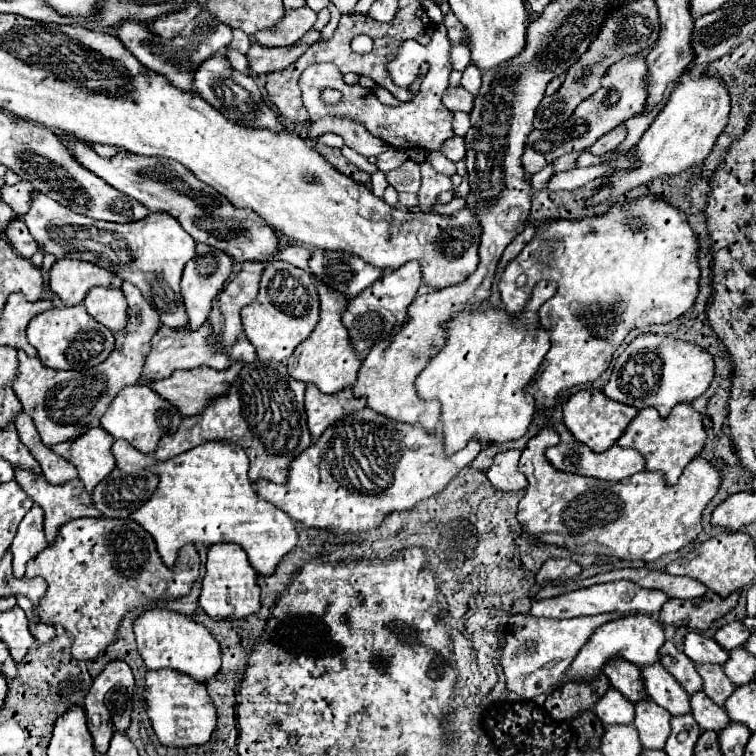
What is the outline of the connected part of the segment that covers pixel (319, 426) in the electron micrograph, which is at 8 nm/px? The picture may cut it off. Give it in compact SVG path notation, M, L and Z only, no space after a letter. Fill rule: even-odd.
M307 385L305 411L307 411L307 423L311 435L317 439L329 425L345 417L357 401L359 399L355 399L351 387L341 389L341 393L325 395L315 385Z

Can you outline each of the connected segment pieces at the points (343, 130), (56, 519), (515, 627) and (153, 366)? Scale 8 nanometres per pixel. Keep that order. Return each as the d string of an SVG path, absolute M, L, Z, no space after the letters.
M323 117L317 123L311 125L309 139L315 139L317 135L323 135L327 131L333 131L345 139L345 145L355 149L363 157L379 155L385 151L389 145L385 145L379 137L373 137L361 123L355 123L353 119L349 121L347 117Z
M17 469L15 471L15 481L21 485L21 489L33 497L33 501L37 505L43 507L45 511L45 535L47 535L47 541L55 541L55 535L59 531L59 527L63 523L67 523L69 519L73 517L99 517L101 513L97 513L97 509L93 509L93 503L91 503L91 495L85 491L85 487L81 485L79 479L75 481L69 481L69 483L63 483L63 485L51 485L43 475L35 475L31 469Z
M621 613L599 615L599 617L577 617L577 619L537 619L533 615L513 615L507 621L505 629L505 647L501 653L501 667L505 673L507 689L523 699L535 699L539 695L549 693L555 685L559 685L561 675L569 669L579 649L587 643L591 633L607 623L621 617Z
M205 321L205 325L201 325L197 331L187 331L187 329L173 331L173 329L167 329L165 325L161 325L151 341L151 351L145 361L145 373L143 373L141 383L147 383L151 379L165 379L177 369L193 369L199 365L207 365L213 369L229 369L233 365L229 353L225 349L213 349L213 345L209 345L209 341L207 341L211 335L213 335L213 329L211 329L209 321Z

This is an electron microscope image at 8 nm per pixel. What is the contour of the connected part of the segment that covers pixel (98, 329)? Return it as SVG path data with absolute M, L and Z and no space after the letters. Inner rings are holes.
M83 305L55 307L35 315L27 327L27 339L37 349L39 359L51 369L85 369L95 367L109 357L115 347L113 333L97 323Z

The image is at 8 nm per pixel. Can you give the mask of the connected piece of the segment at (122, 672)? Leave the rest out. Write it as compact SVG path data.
M121 659L109 661L105 669L93 679L89 693L85 695L85 715L87 715L89 733L93 735L95 749L99 751L99 755L105 753L115 731L125 731L129 727L129 721L131 721L131 693L129 691L133 691L133 687L135 687L133 673L129 665Z

